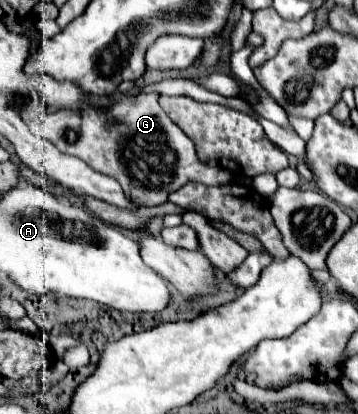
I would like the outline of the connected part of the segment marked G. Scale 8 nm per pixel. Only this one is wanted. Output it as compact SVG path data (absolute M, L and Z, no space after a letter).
M152 91L116 101L108 113L120 119L120 125L112 129L106 127L106 115L90 109L82 115L72 111L42 111L40 121L30 119L27 125L32 133L52 141L62 153L74 155L88 163L94 171L114 177L136 205L162 205L172 191L189 181L207 186L229 183L232 179L229 171L200 163L192 139L186 137L180 127L172 125L170 117L158 105L158 97L160 95Z

